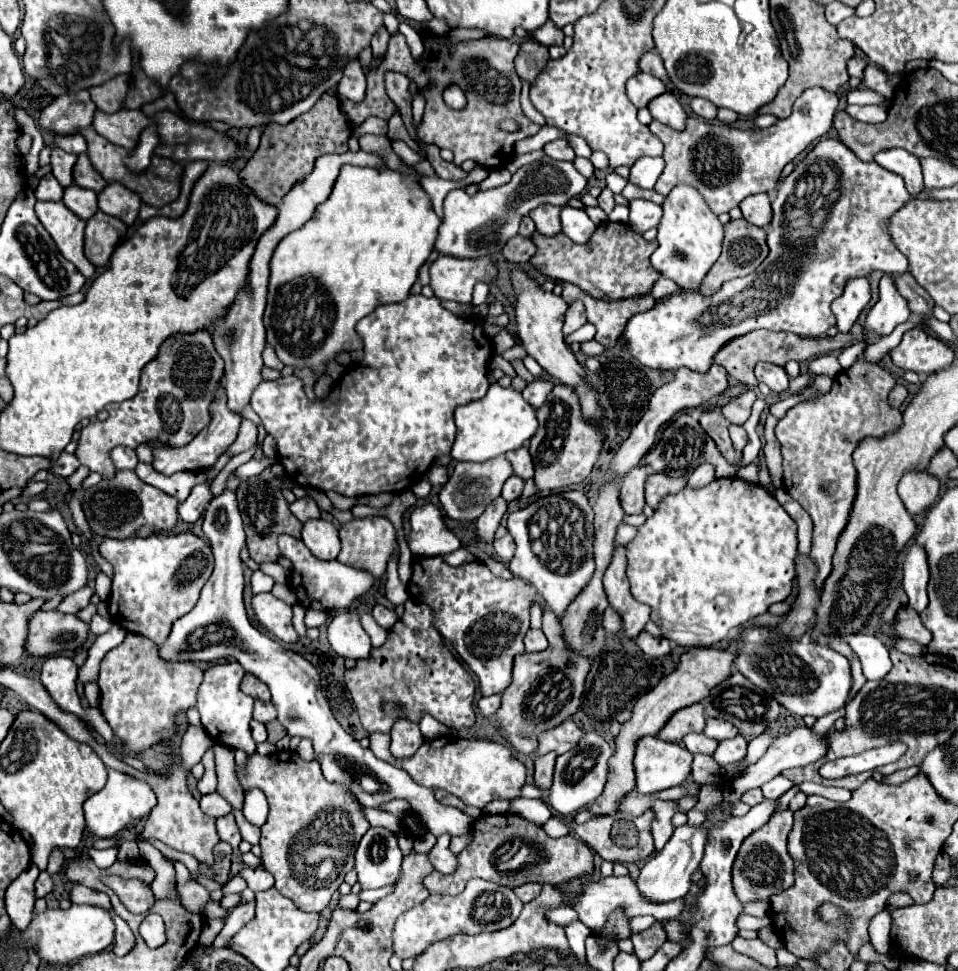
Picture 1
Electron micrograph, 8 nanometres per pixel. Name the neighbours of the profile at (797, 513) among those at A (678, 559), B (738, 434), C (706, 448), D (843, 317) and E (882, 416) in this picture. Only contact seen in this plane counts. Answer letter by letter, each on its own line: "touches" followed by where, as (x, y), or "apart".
A: touches (790, 517)
B: apart
C: apart
D: apart
E: touches (806, 511)

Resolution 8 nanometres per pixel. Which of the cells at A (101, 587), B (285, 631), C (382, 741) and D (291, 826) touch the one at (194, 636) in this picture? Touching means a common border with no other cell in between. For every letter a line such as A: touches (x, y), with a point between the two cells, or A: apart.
A: apart
B: touches (271, 635)
C: touches (399, 767)
D: touches (339, 783)

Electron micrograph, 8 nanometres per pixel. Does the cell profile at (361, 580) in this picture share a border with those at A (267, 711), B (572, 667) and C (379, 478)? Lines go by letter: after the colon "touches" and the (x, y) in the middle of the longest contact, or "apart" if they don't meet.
A: apart
B: apart
C: apart

